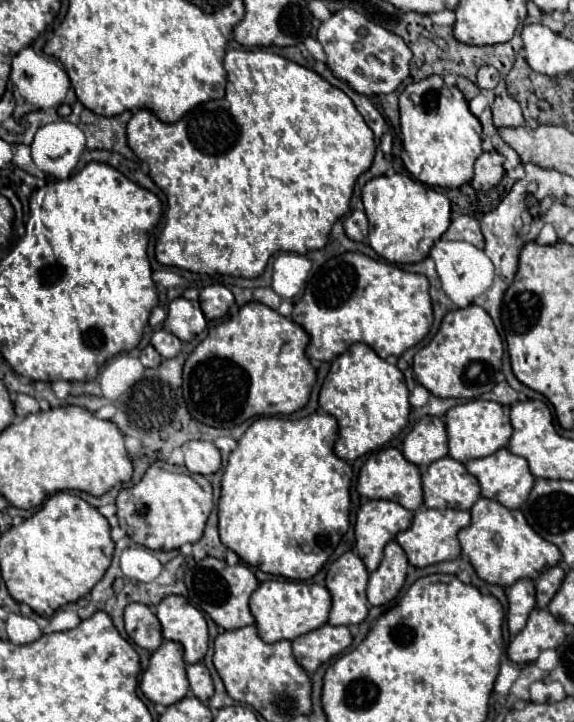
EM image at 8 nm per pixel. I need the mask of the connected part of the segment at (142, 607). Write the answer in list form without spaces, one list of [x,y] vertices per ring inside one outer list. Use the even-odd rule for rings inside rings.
[[[128,604],[124,612],[124,624],[128,636],[142,648],[146,650],[156,650],[162,644],[162,632],[160,632],[160,622],[156,614],[150,612],[146,604]]]

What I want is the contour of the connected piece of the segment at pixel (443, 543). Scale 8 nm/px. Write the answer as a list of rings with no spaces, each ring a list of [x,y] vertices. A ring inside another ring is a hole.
[[[422,508],[414,514],[412,526],[396,536],[396,542],[404,548],[412,566],[424,568],[428,564],[436,564],[436,562],[444,562],[444,560],[456,560],[462,552],[456,536],[458,536],[458,530],[466,528],[468,524],[470,524],[470,512],[466,512],[466,510]]]

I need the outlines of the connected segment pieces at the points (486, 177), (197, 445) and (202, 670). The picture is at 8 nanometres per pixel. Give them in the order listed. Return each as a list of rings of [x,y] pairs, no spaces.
[[[484,152],[474,164],[472,186],[476,190],[492,190],[504,176],[504,156],[498,152]]]
[[[192,440],[182,446],[184,458],[186,458],[186,468],[192,474],[202,474],[210,476],[220,468],[220,450],[206,440]]]
[[[198,662],[198,664],[188,664],[186,672],[190,680],[190,690],[194,692],[194,696],[202,702],[210,700],[210,696],[214,694],[214,684],[208,668],[202,662]]]

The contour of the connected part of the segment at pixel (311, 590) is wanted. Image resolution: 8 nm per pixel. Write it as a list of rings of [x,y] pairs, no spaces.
[[[268,580],[254,590],[250,598],[250,610],[256,618],[256,626],[264,642],[294,640],[296,636],[316,630],[328,622],[330,592],[326,592],[326,586],[308,584],[308,582]]]

